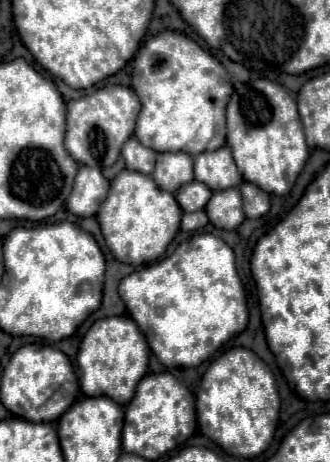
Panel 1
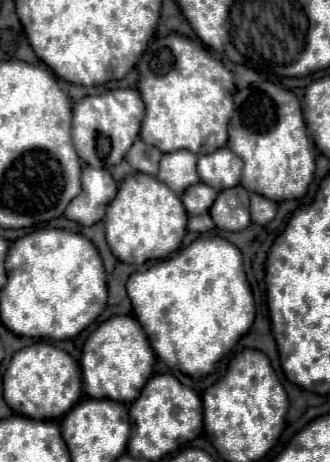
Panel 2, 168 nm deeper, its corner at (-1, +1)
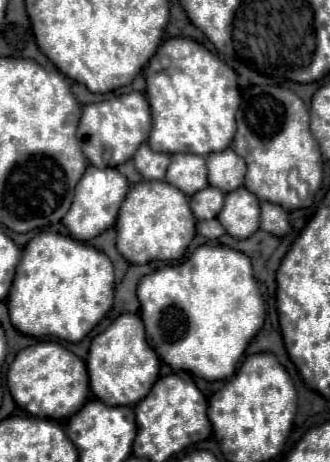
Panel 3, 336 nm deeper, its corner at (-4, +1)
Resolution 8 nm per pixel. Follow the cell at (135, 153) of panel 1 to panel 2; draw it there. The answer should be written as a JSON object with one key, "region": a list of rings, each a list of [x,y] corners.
{"region":[[[135,140],[135,144],[131,146],[131,150],[127,152],[125,160],[131,164],[133,170],[137,172],[145,172],[145,174],[157,174],[157,168],[159,168],[159,158],[161,158],[161,152],[155,148],[155,146],[149,146],[145,144],[143,140]]]}

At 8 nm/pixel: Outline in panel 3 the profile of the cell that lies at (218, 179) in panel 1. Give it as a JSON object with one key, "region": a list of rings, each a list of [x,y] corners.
{"region":[[[232,148],[208,154],[206,166],[208,166],[210,186],[220,188],[226,194],[244,184],[246,162],[242,162],[242,158],[238,158],[238,154],[234,154]]]}

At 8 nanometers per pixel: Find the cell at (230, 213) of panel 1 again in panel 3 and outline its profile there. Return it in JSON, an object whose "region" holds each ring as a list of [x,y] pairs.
{"region":[[[246,188],[226,194],[222,214],[218,214],[220,224],[234,238],[250,238],[260,224],[260,200]]]}

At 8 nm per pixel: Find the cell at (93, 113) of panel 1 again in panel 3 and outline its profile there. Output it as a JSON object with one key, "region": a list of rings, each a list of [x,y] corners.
{"region":[[[130,92],[130,94],[120,94],[112,100],[86,104],[78,126],[78,140],[84,156],[90,160],[92,166],[96,168],[120,166],[134,156],[134,152],[142,142],[146,142],[150,126],[152,118],[146,96],[142,92]]]}

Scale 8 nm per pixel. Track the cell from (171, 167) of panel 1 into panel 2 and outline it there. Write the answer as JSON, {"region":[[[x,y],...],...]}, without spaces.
{"region":[[[177,150],[171,154],[163,154],[159,162],[157,180],[167,184],[173,192],[183,194],[187,186],[193,186],[195,182],[199,182],[195,166],[197,166],[197,154],[189,150]]]}

